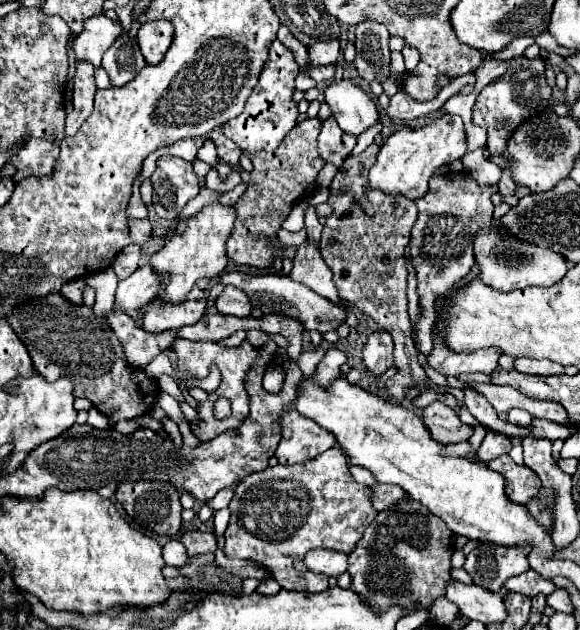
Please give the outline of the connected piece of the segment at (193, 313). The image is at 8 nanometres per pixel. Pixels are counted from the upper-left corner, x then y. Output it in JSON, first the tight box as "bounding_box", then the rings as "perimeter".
{"bounding_box":[141,288,207,332],"perimeter":[[[193,288],[181,304],[165,304],[161,298],[157,298],[141,308],[141,324],[149,332],[177,330],[199,322],[205,314],[207,302],[207,293],[199,288]]]}

